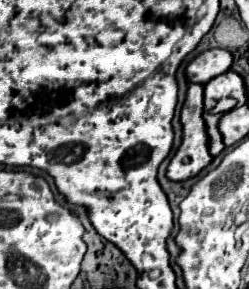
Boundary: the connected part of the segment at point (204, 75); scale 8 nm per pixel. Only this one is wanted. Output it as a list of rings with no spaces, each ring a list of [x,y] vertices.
[[[212,48],[198,54],[186,66],[186,76],[190,82],[206,84],[208,80],[212,80],[212,76],[218,76],[220,72],[228,72],[230,66],[232,66],[232,54],[222,48]]]

